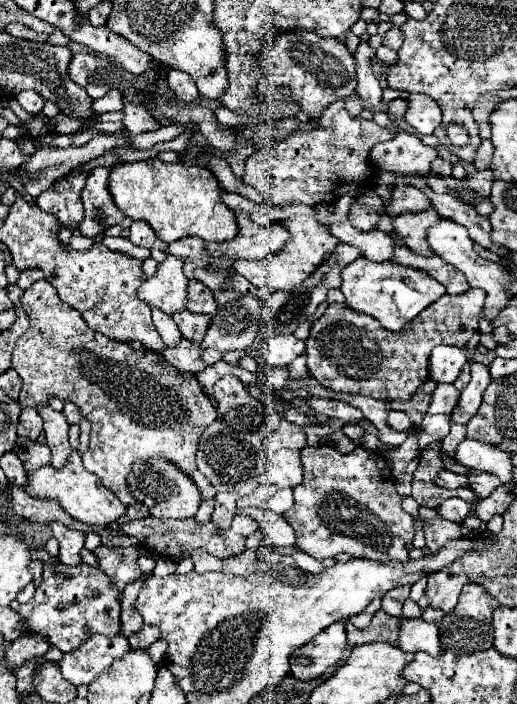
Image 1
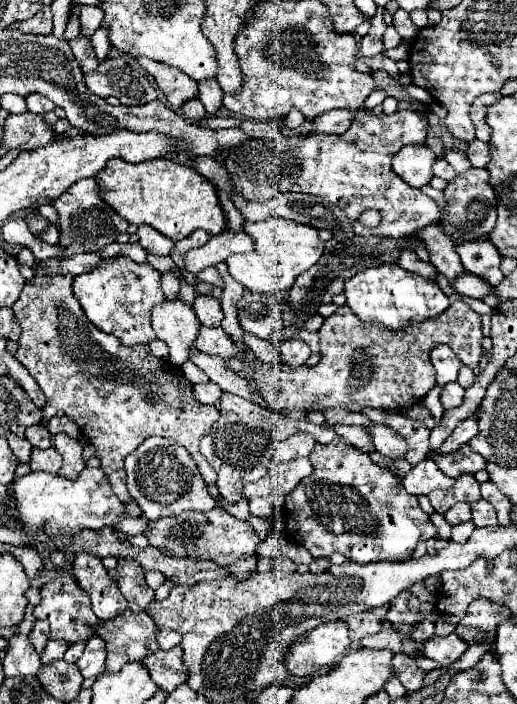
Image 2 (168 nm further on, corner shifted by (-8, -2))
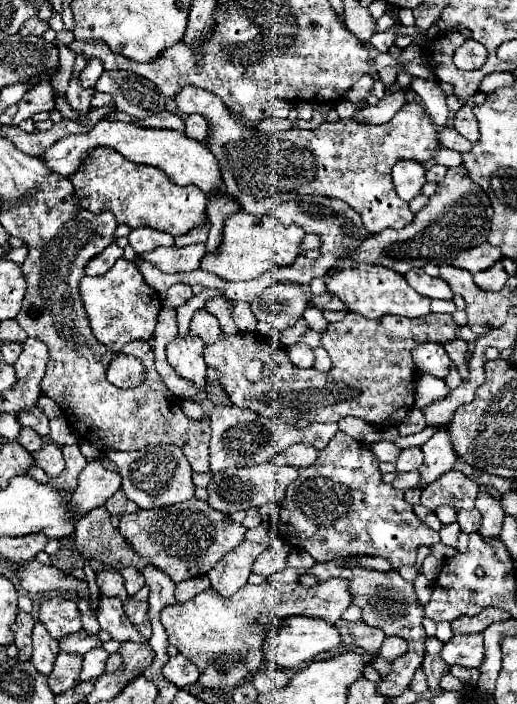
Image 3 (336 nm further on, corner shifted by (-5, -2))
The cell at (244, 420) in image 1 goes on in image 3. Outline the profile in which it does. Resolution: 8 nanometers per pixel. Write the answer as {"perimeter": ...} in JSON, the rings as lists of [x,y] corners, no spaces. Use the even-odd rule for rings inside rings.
{"perimeter":[[[217,404],[211,414],[211,444],[209,444],[209,454],[211,454],[211,472],[223,472],[229,466],[255,466],[271,460],[275,454],[281,450],[289,448],[291,444],[297,442],[309,442],[317,450],[325,448],[333,434],[337,432],[337,424],[309,424],[305,428],[289,426],[283,422],[275,422],[271,418],[253,414],[251,410],[231,406],[231,404]]]}

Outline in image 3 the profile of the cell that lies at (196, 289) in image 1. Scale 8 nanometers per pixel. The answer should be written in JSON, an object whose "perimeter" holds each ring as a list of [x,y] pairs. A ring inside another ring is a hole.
{"perimeter":[[[201,308],[193,314],[191,334],[197,334],[203,342],[209,344],[209,342],[217,342],[217,338],[221,336],[221,328],[219,328],[217,318],[211,312],[207,312],[205,308]]]}

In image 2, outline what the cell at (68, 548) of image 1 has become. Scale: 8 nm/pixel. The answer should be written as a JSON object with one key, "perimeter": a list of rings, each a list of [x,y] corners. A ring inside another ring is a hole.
{"perimeter":[[[80,552],[74,558],[72,572],[80,588],[90,596],[92,610],[100,620],[112,620],[128,610],[126,598],[120,594],[118,584],[108,576],[108,570],[100,558],[88,552]]]}

